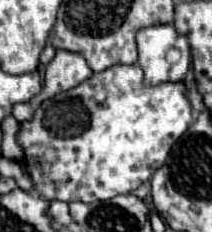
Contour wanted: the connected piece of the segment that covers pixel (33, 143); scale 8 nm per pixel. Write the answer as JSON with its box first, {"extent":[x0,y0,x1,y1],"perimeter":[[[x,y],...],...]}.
{"extent":[19,63,191,203],"perimeter":[[[137,63],[115,65],[107,71],[95,73],[75,89],[43,101],[33,119],[21,123],[19,143],[25,149],[23,167],[29,169],[37,193],[45,199],[59,199],[67,203],[75,199],[87,203],[111,199],[115,195],[131,193],[151,179],[153,171],[165,163],[171,147],[187,131],[191,121],[191,103],[185,97],[183,81],[145,85],[143,69]]]}

